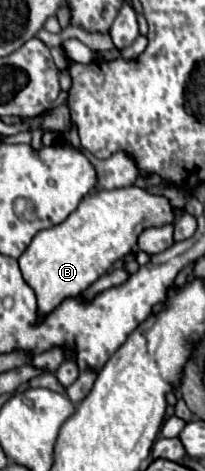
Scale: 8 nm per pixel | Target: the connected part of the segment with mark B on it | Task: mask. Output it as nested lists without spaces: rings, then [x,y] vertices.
[[[122,187],[112,191],[88,193],[76,211],[62,223],[42,229],[34,235],[28,249],[18,257],[24,281],[36,293],[38,319],[50,315],[62,301],[78,297],[116,261],[124,259],[136,247],[138,235],[148,227],[164,227],[174,221],[166,197],[150,195],[140,187]]]

